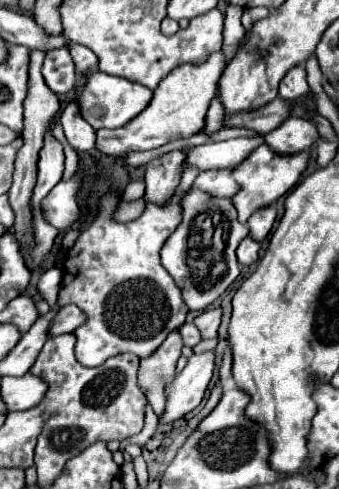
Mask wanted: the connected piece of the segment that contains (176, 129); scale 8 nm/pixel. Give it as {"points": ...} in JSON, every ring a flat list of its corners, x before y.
{"points":[[219,50,219,52,209,54,201,62,195,62,195,64,185,62,185,64,177,66,159,82,157,90,153,92,153,100,143,110,143,114,139,114,137,118,133,118,133,122,121,126,121,128,97,130,95,148,103,154,123,156,125,152,131,152,131,150,153,150,171,140,189,138,189,136,197,134,205,126,207,108,217,94,217,82,221,78,223,70,227,68,227,64,229,64,229,60,227,60,225,52]]}

